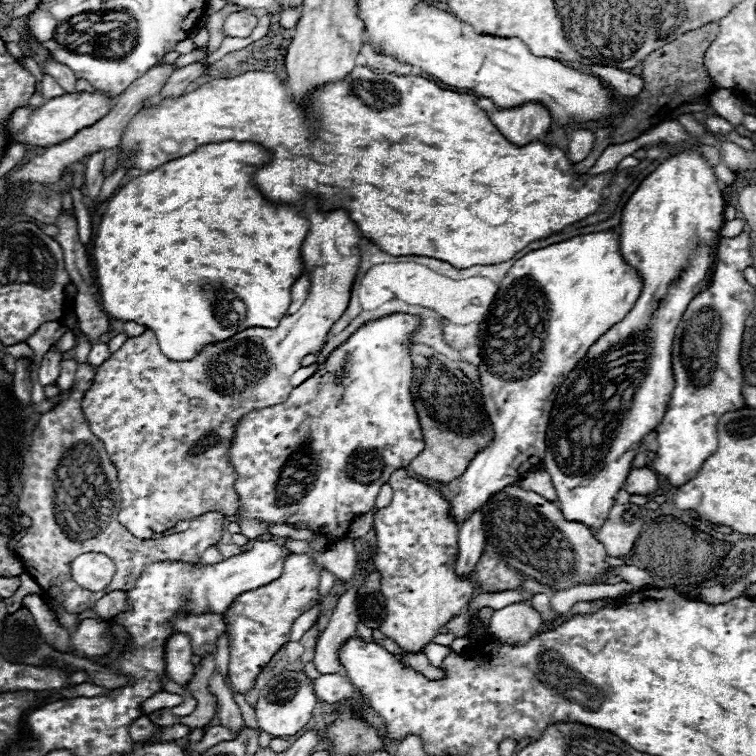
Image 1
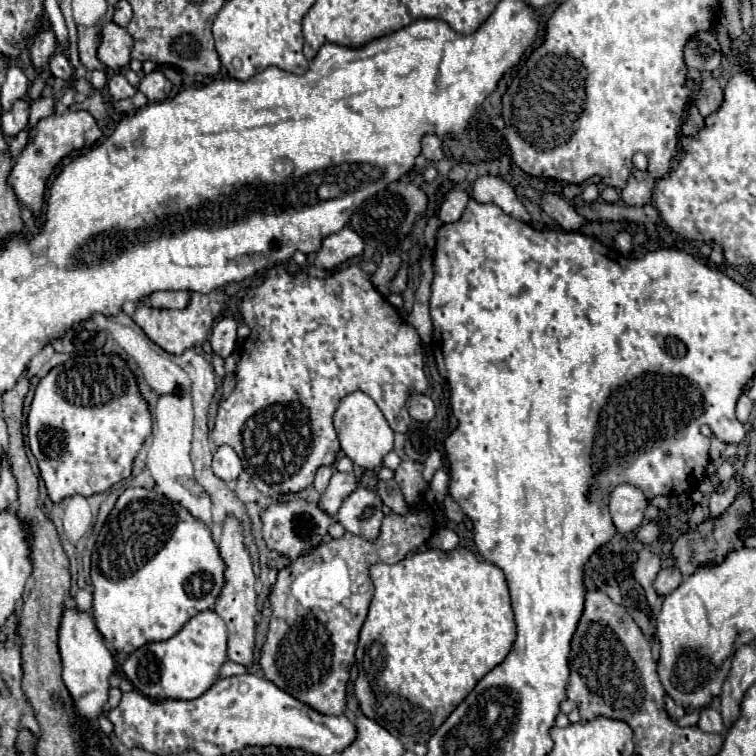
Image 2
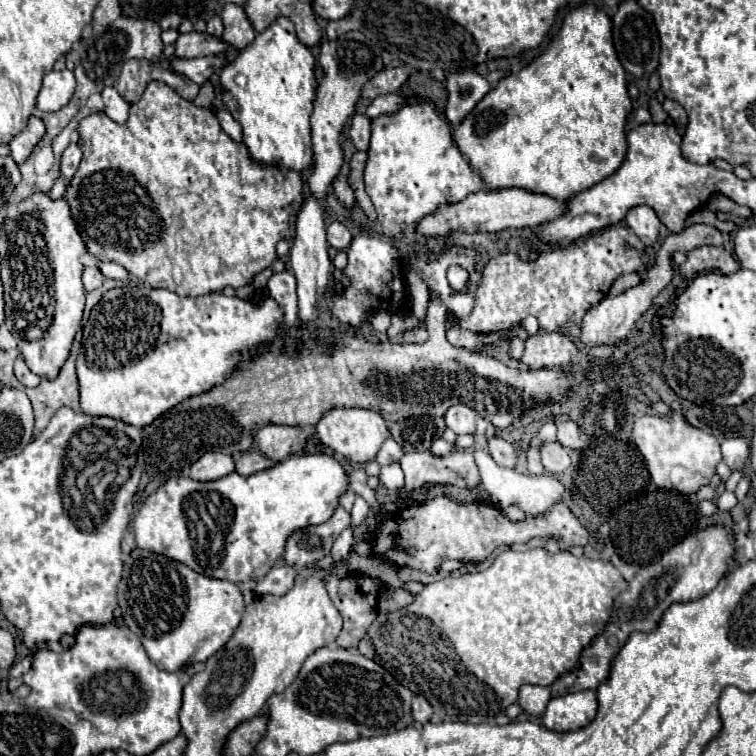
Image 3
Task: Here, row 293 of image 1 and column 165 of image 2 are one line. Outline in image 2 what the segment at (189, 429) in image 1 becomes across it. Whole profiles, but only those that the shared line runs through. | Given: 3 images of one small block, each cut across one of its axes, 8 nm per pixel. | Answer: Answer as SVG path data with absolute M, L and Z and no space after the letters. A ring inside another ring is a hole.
M214 290L210 294L192 292L190 304L184 310L156 310L156 308L138 304L132 320L146 332L146 336L154 344L158 344L162 350L178 356L184 350L194 348L194 346L198 346L198 344L202 344L206 340L206 336L210 334L210 328L212 328L216 316L222 310L222 304L224 304L224 294L220 290Z

